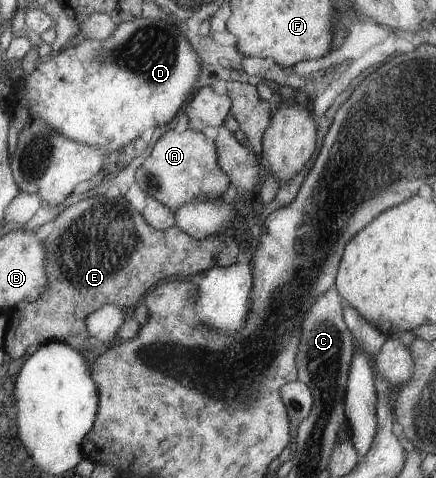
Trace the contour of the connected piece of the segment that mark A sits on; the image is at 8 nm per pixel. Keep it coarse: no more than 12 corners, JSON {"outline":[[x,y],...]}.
{"outline":[[167,130],[135,167],[173,210],[229,186],[213,140]]}

